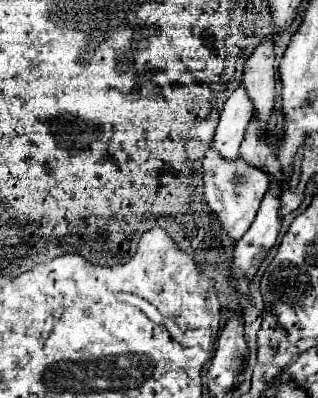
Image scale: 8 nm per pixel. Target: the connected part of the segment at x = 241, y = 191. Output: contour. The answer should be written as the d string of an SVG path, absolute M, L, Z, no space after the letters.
M211 149L211 151L207 151L207 155L203 159L203 183L205 183L207 205L217 215L221 229L227 233L227 237L235 245L247 233L247 229L251 227L251 223L259 211L263 191L267 191L267 175L261 169L247 165L243 159L229 161Z

